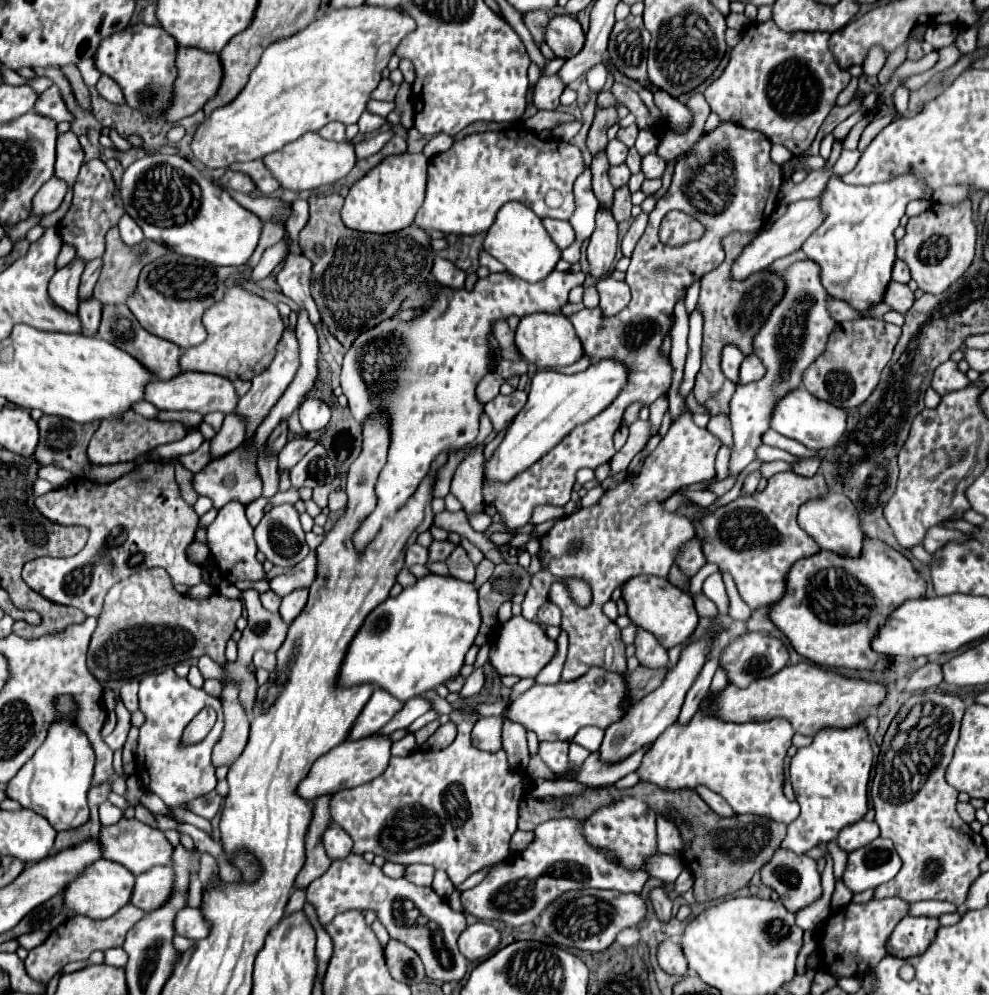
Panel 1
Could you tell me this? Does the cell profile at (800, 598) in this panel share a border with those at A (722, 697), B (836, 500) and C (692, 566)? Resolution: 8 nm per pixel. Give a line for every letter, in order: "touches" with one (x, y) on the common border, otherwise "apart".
A: touches (820, 666)
B: touches (844, 555)
C: apart

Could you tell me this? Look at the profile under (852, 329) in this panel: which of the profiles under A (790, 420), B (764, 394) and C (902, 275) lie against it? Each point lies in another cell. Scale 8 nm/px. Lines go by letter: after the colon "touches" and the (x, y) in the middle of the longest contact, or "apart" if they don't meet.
A: touches (823, 399)
B: touches (819, 356)
C: apart

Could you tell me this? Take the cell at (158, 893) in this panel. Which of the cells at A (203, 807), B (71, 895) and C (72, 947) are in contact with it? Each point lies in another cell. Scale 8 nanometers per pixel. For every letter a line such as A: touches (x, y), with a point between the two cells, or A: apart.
A: apart
B: touches (132, 889)
C: touches (138, 907)

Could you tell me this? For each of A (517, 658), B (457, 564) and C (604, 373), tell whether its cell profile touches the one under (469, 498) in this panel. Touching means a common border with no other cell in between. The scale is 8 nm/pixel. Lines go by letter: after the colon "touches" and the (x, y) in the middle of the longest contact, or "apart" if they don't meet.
A: apart
B: apart
C: touches (481, 469)

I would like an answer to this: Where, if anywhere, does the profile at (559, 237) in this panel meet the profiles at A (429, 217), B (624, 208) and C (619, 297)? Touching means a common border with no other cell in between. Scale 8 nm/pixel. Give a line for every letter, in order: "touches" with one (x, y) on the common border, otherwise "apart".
A: touches (555, 218)
B: apart
C: apart

